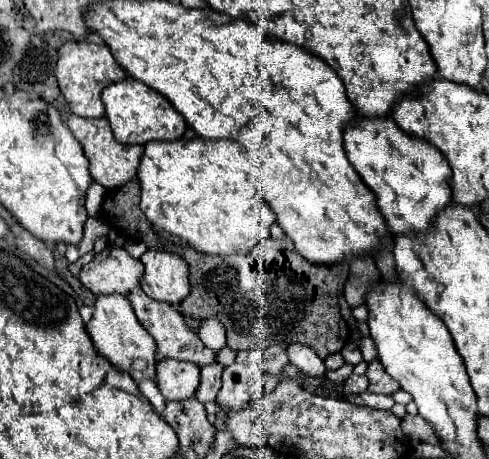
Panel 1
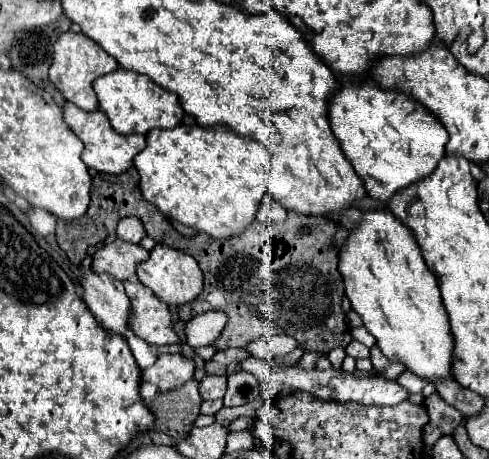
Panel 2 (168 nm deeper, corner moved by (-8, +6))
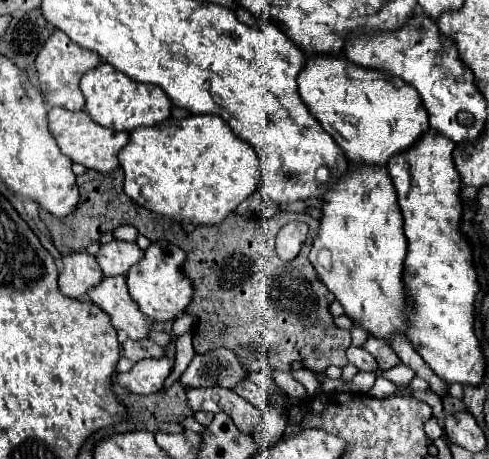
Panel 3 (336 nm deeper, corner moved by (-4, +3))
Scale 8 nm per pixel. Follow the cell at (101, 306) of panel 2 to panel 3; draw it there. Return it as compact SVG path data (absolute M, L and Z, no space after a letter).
M72 251L62 257L62 273L58 277L60 291L66 297L84 299L92 285L98 285L104 277L96 263L96 257L86 251Z

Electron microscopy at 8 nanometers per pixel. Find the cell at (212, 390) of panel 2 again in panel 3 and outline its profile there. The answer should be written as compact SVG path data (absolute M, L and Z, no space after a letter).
M224 387L188 389L186 397L188 397L188 407L194 413L196 411L228 413L242 433L254 433L256 427L262 423L260 409L250 405L246 399L236 395L232 389L224 389Z

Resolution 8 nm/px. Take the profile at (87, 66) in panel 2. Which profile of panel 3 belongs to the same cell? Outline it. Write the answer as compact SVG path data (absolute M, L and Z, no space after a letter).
M56 29L48 37L48 41L40 49L40 53L36 55L36 71L38 71L40 89L42 89L46 103L52 107L64 107L68 111L84 109L84 97L80 91L80 77L86 71L94 69L98 63L100 63L100 57L94 51L88 51L88 49L72 43L68 35L64 35L62 31Z

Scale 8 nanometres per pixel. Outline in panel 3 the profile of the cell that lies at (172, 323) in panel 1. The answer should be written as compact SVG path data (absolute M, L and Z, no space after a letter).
M124 275L104 277L88 291L88 297L110 315L114 329L124 329L134 341L146 339L150 321L140 313L140 309L136 309L128 293Z

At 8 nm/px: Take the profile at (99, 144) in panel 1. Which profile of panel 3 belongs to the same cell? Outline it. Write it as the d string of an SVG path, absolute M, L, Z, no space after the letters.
M50 107L48 129L64 155L68 155L74 163L82 163L84 167L96 169L102 173L110 173L120 165L118 153L128 143L126 131L114 131L108 127L102 127L94 123L86 111L66 111L64 107Z

